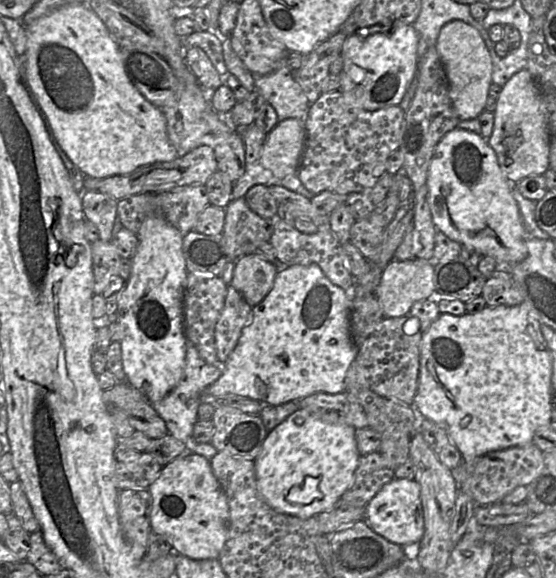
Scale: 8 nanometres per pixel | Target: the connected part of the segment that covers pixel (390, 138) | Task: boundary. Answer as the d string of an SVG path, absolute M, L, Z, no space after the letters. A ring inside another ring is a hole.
M340 91L323 93L311 104L305 123L306 140L297 175L302 184L315 195L323 191L339 194L368 193L386 172L390 154L399 149L405 127L405 112L400 106L367 111L346 103Z

